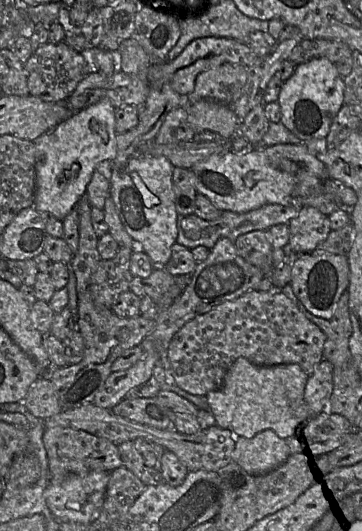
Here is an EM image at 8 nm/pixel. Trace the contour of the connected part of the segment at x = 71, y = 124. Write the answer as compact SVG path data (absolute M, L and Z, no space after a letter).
M101 100L76 111L34 141L35 199L33 207L62 221L83 196L97 167L117 155L116 108Z

